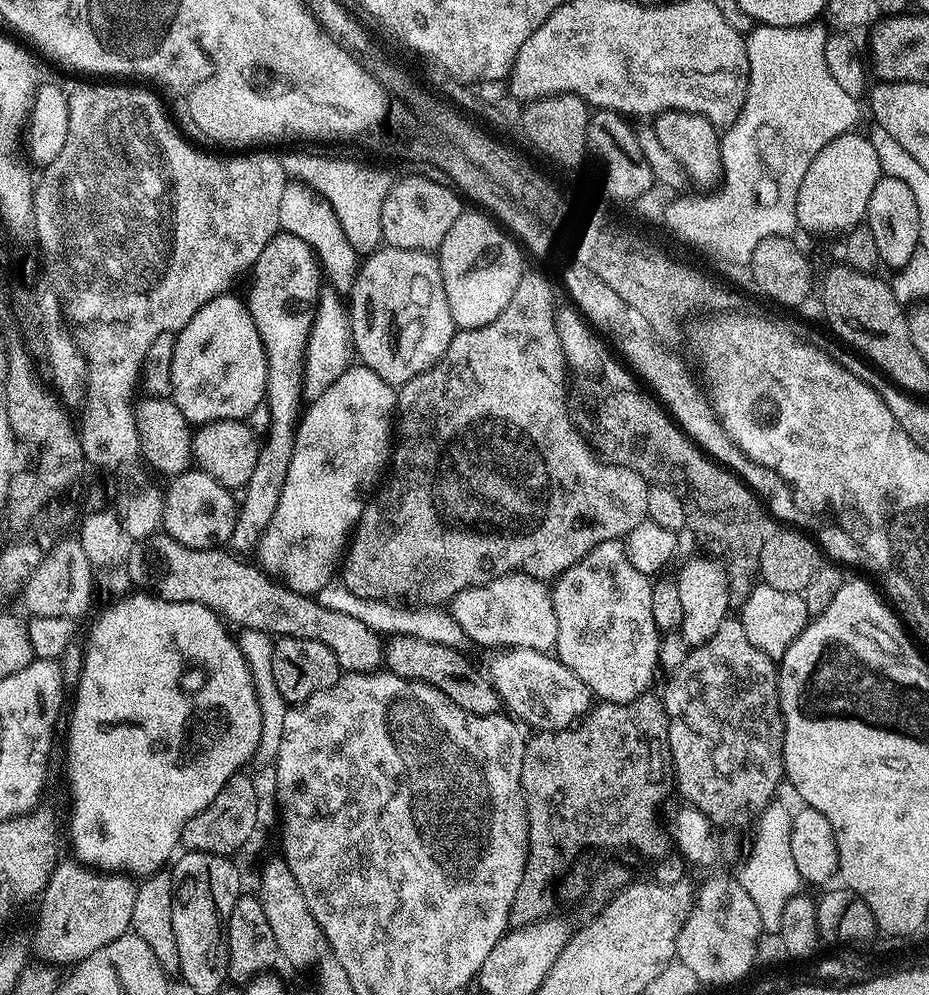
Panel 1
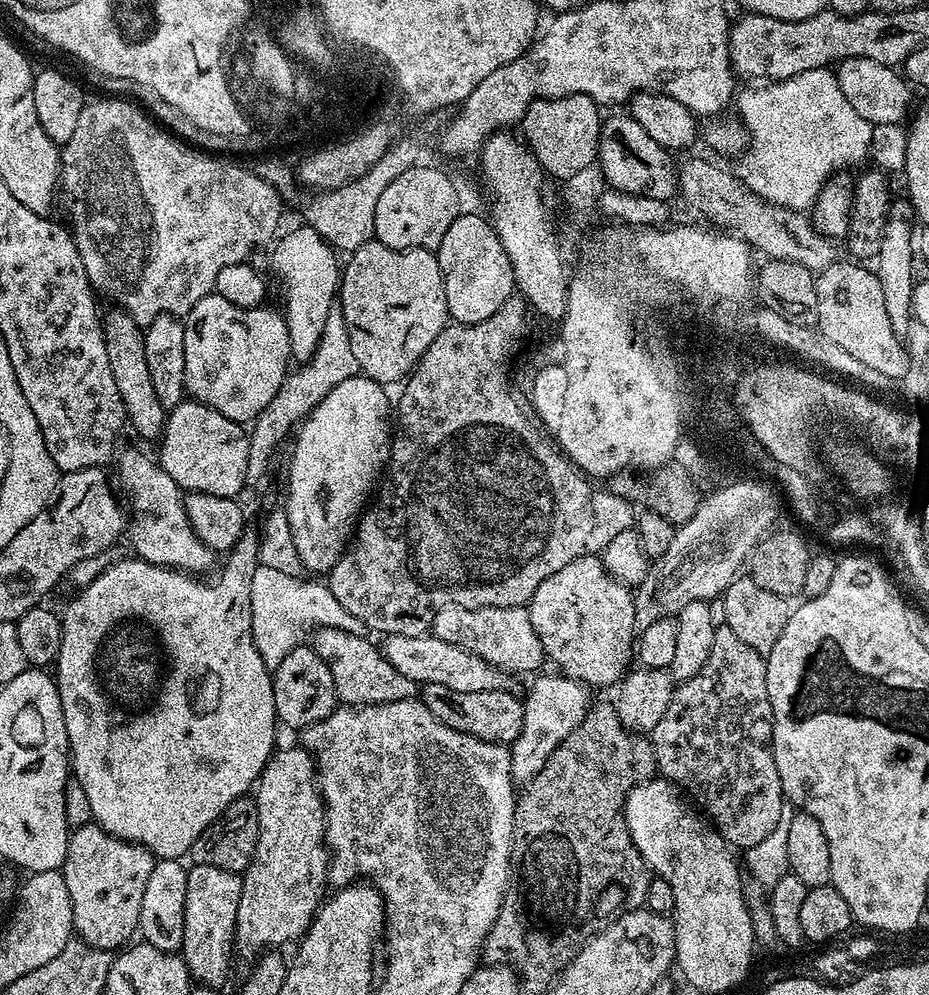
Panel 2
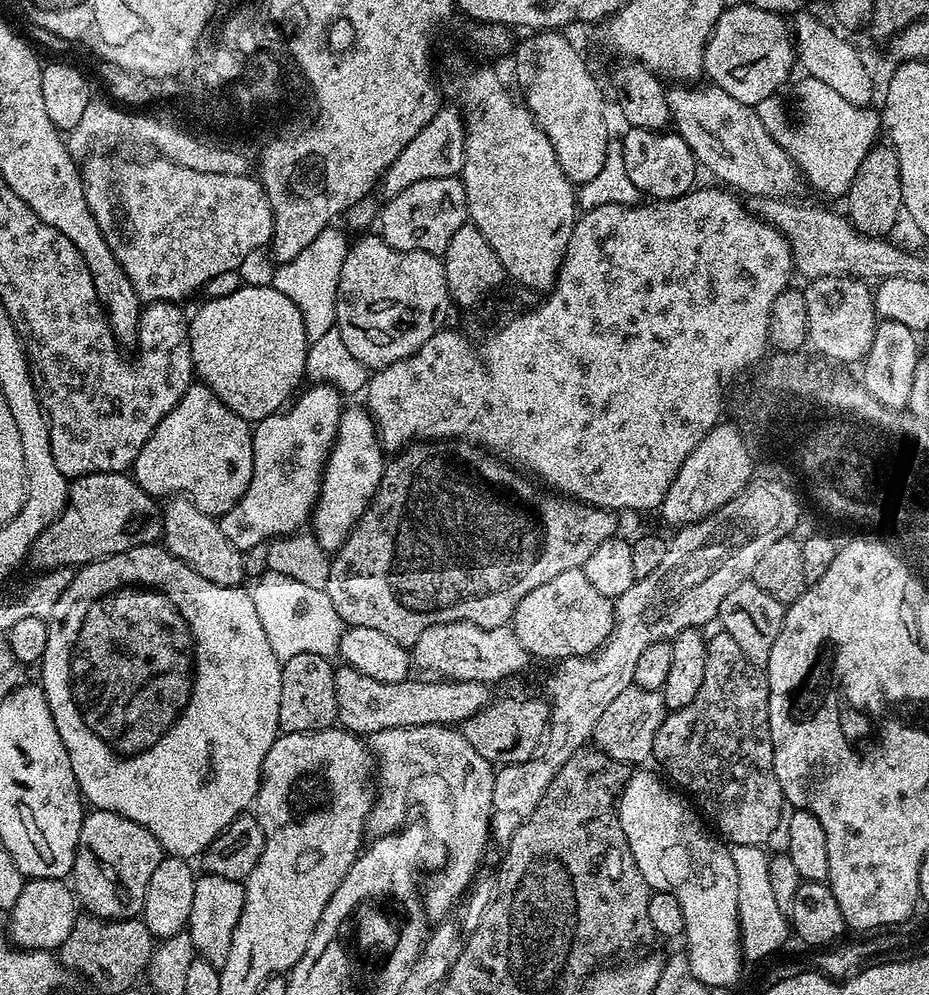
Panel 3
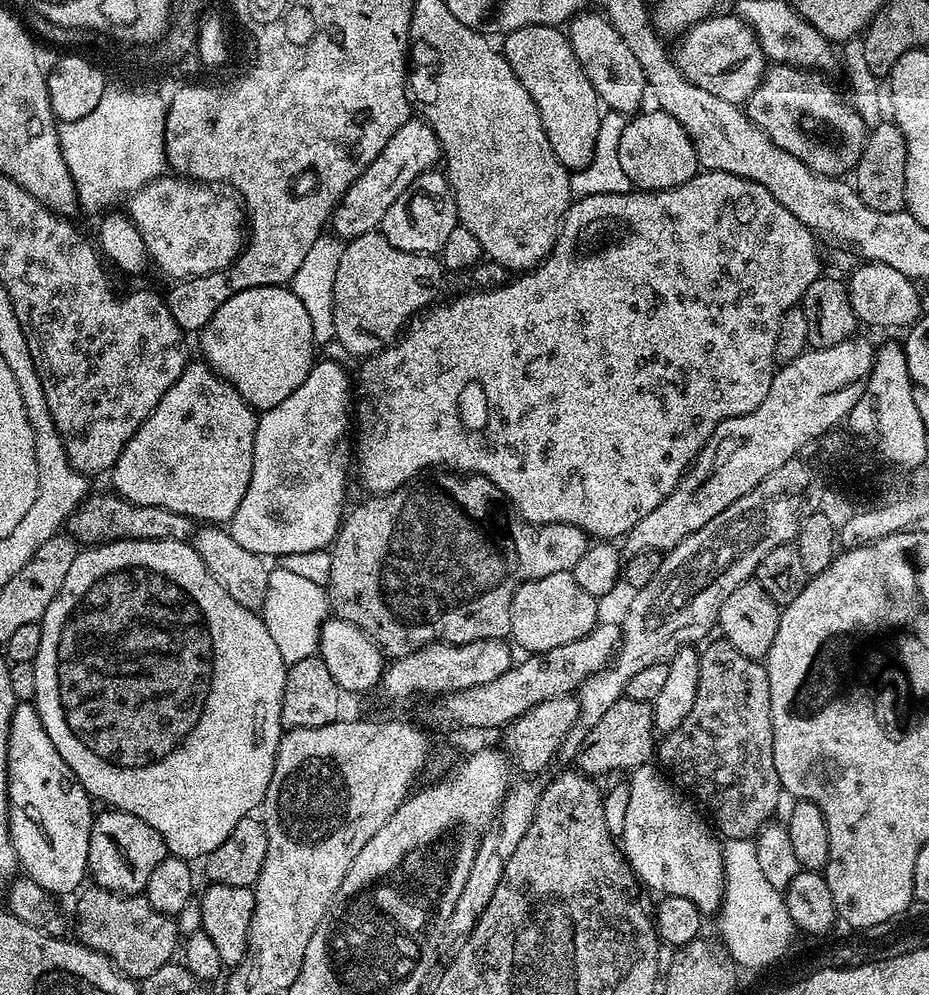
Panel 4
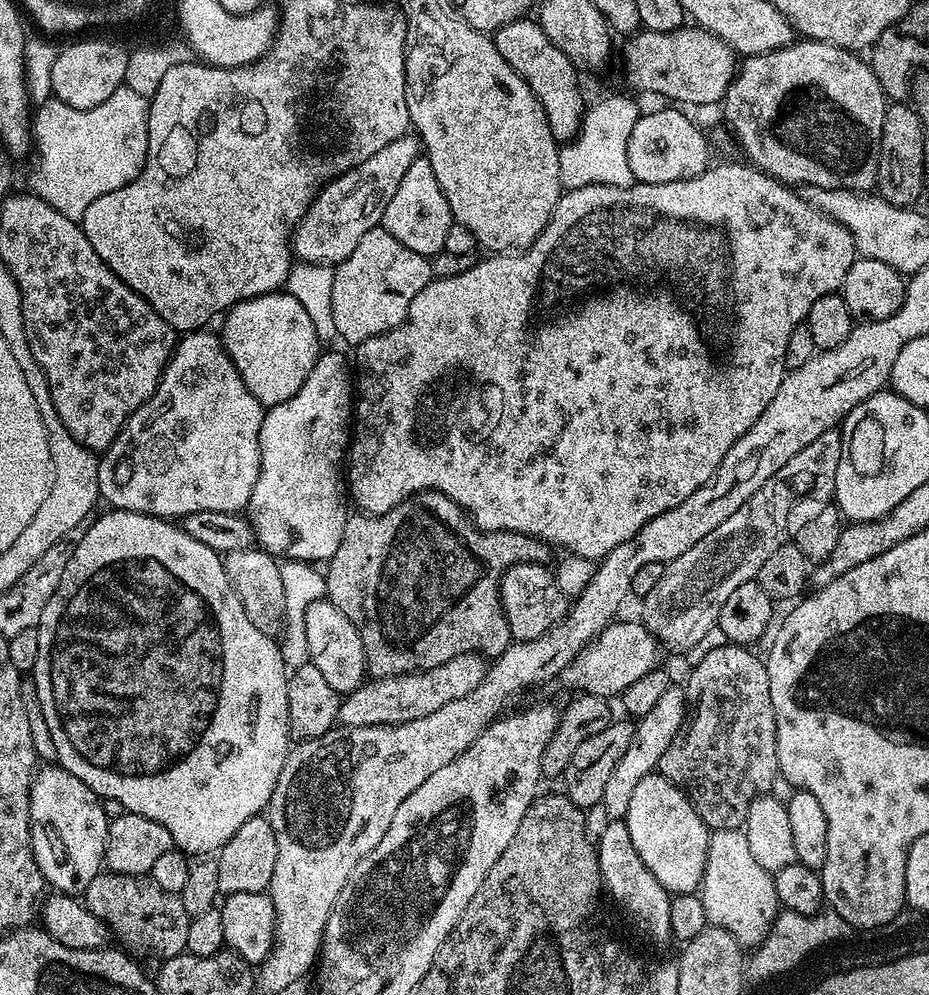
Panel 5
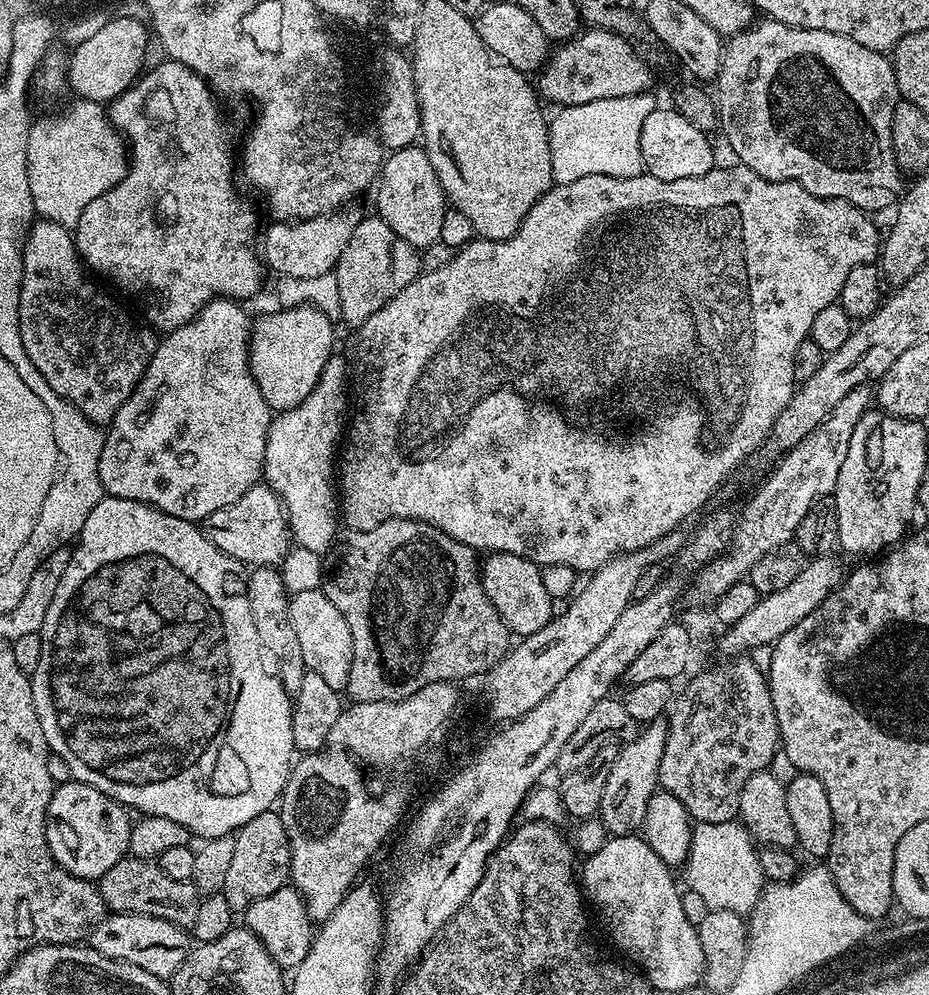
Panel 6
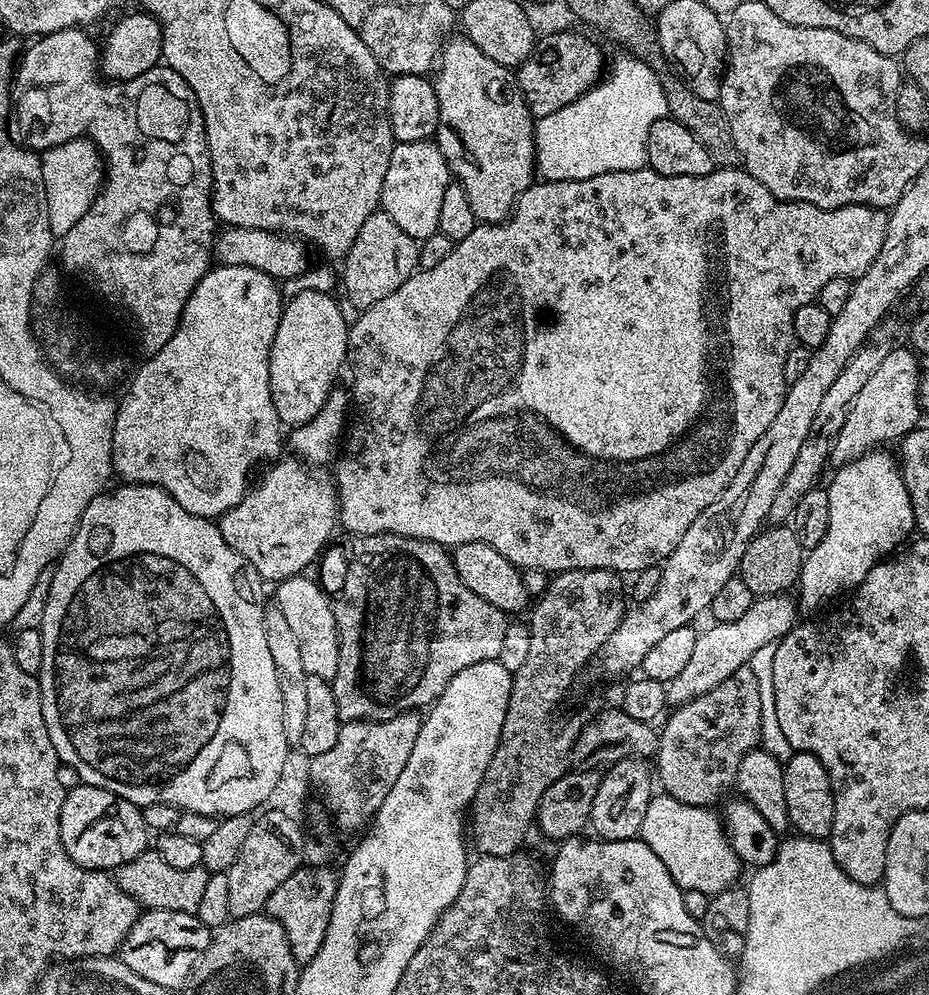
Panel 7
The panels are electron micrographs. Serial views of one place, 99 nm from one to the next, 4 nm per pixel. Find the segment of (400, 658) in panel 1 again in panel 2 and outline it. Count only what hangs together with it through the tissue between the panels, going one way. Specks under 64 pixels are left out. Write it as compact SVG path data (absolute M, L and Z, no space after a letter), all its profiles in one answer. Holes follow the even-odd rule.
M426 684L422 688L422 699L443 724L480 740L492 740L495 744L508 746L520 737L524 729L524 701L520 696L504 691L495 688L481 692L455 692L442 684Z

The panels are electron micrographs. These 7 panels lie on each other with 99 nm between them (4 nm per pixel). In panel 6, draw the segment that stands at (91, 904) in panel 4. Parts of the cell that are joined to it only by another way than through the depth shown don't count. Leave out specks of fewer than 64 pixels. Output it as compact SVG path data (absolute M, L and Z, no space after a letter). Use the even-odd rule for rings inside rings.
M134 855L114 862L114 866L110 866L110 870L106 870L106 874L100 877L98 887L105 909L113 913L129 912L162 918L185 930L191 930L194 926L194 918L198 915L198 906L202 899L200 891L191 880L170 878L170 874L161 870L159 863L139 860Z

